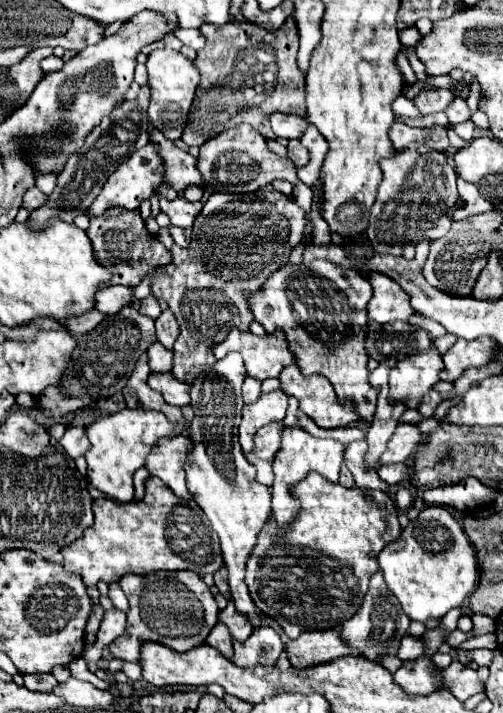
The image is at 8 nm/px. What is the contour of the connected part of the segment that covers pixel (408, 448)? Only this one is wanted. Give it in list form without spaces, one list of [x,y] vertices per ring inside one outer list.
[[[403,423],[395,429],[395,435],[387,443],[387,451],[381,455],[381,465],[385,463],[405,463],[409,455],[417,451],[423,441],[423,433],[409,423]]]

